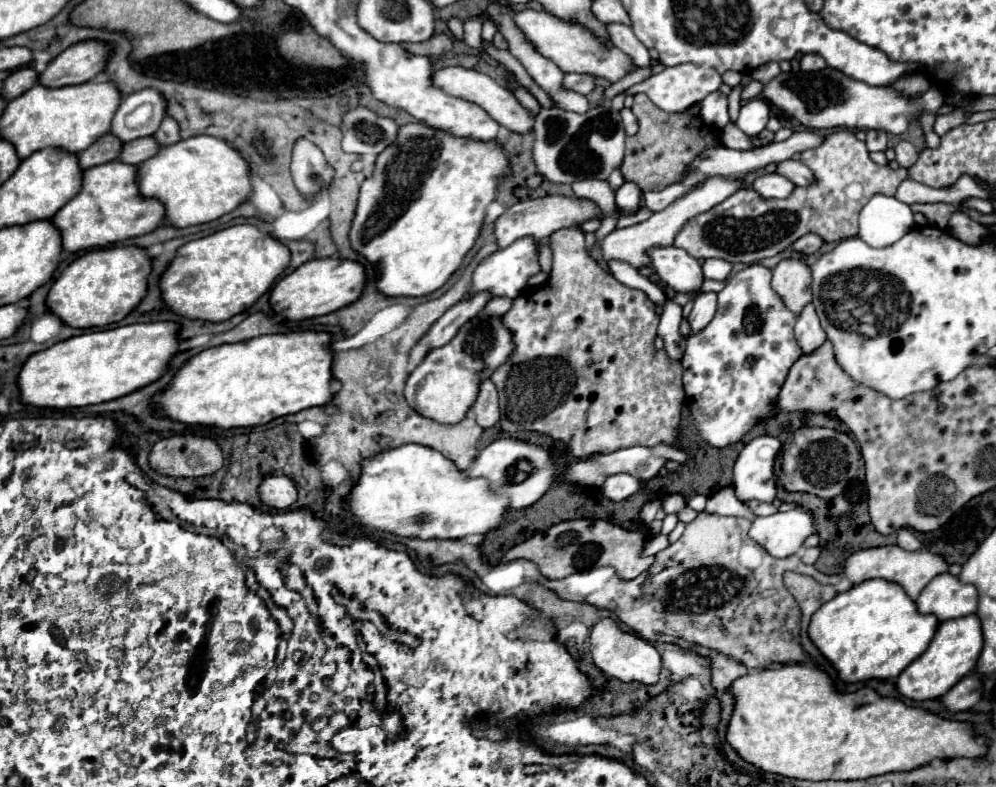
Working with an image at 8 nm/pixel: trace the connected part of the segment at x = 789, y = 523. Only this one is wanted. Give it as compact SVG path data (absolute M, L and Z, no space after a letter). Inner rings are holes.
M802 508L758 516L750 528L750 538L776 558L796 554L810 534L814 534L814 518Z

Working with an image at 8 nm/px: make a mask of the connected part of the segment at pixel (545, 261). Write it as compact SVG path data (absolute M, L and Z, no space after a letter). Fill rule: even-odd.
M542 245L539 257L541 270L550 273L552 268L552 251L548 245Z

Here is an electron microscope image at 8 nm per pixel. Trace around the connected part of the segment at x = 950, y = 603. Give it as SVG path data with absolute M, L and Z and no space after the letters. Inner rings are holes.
M950 572L936 576L918 596L918 610L922 614L936 614L940 622L974 614L978 608L978 592L972 584L960 582Z

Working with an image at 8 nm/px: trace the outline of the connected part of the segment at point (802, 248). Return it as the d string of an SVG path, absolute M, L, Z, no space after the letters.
M806 234L800 240L796 240L792 244L792 248L798 250L798 252L802 252L802 254L814 254L814 252L818 252L818 248L822 244L824 244L824 240L818 234Z

